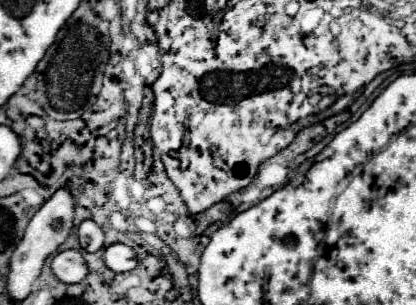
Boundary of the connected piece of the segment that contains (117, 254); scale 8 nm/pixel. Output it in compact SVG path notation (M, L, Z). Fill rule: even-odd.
M111 244L105 248L105 264L113 272L127 272L137 266L137 256L131 246L125 244Z

